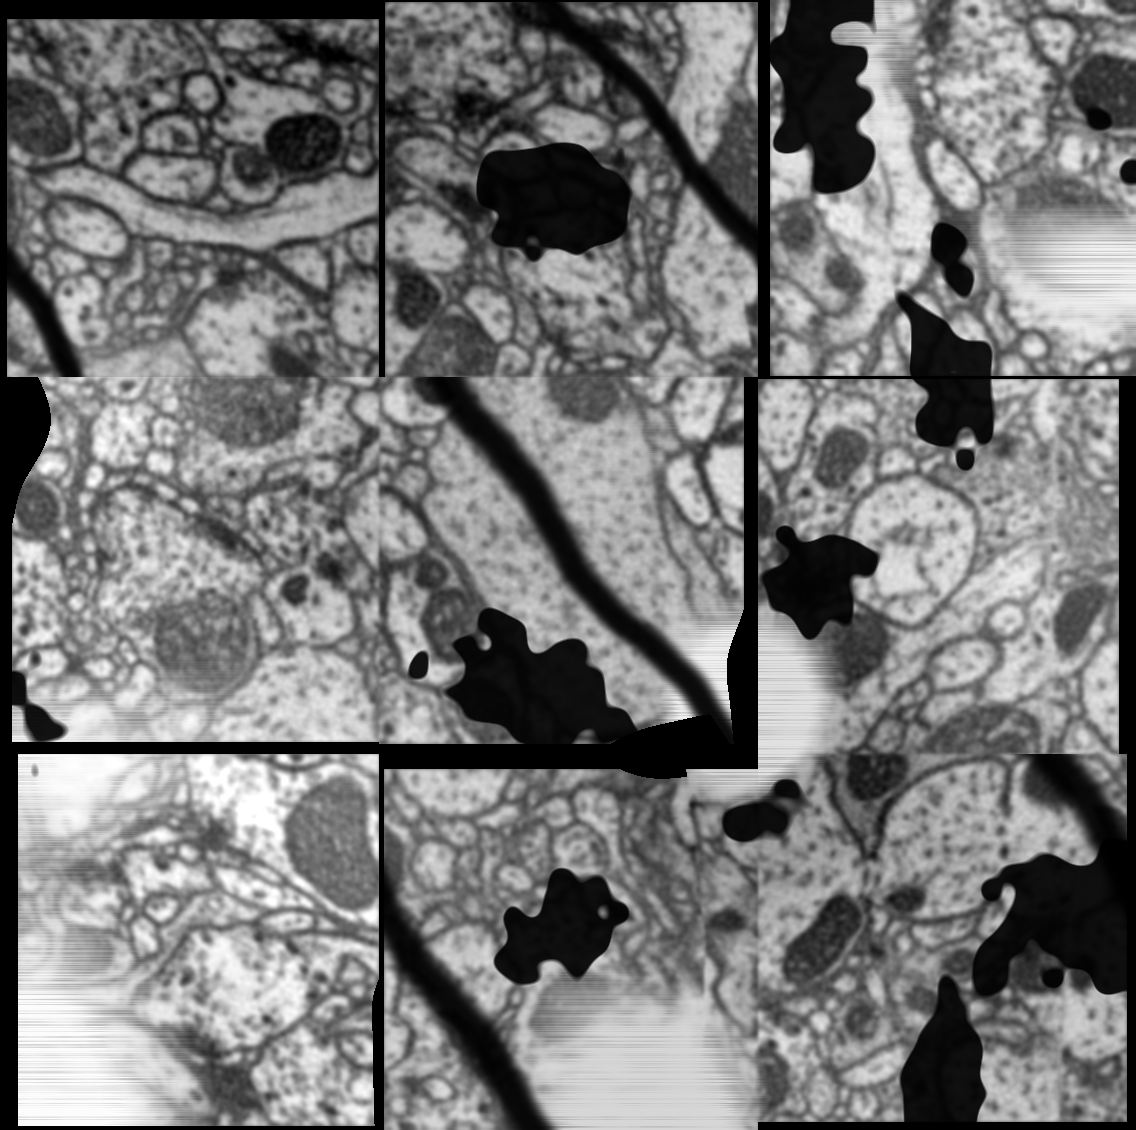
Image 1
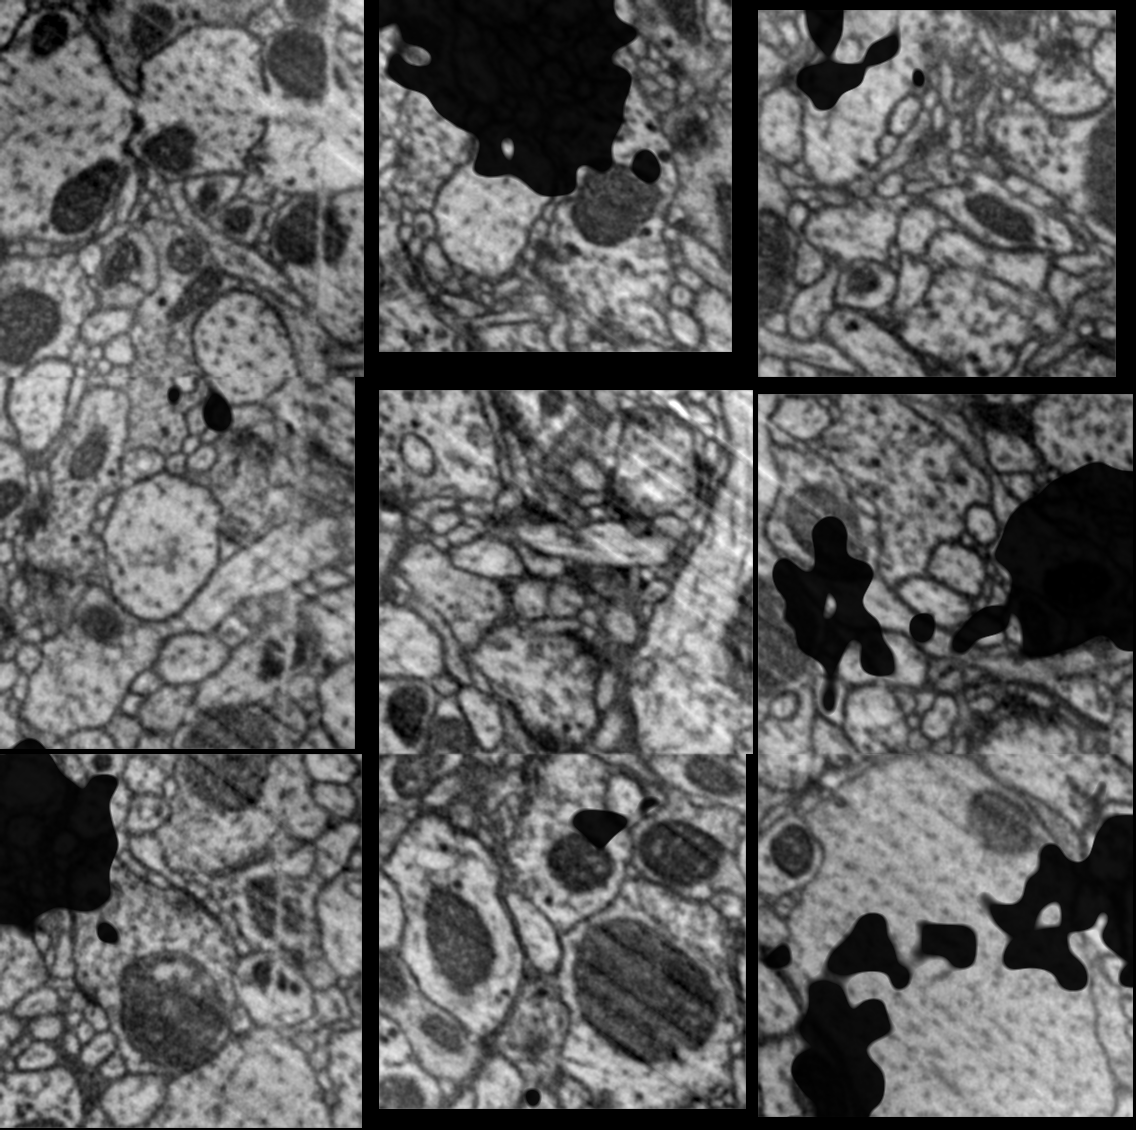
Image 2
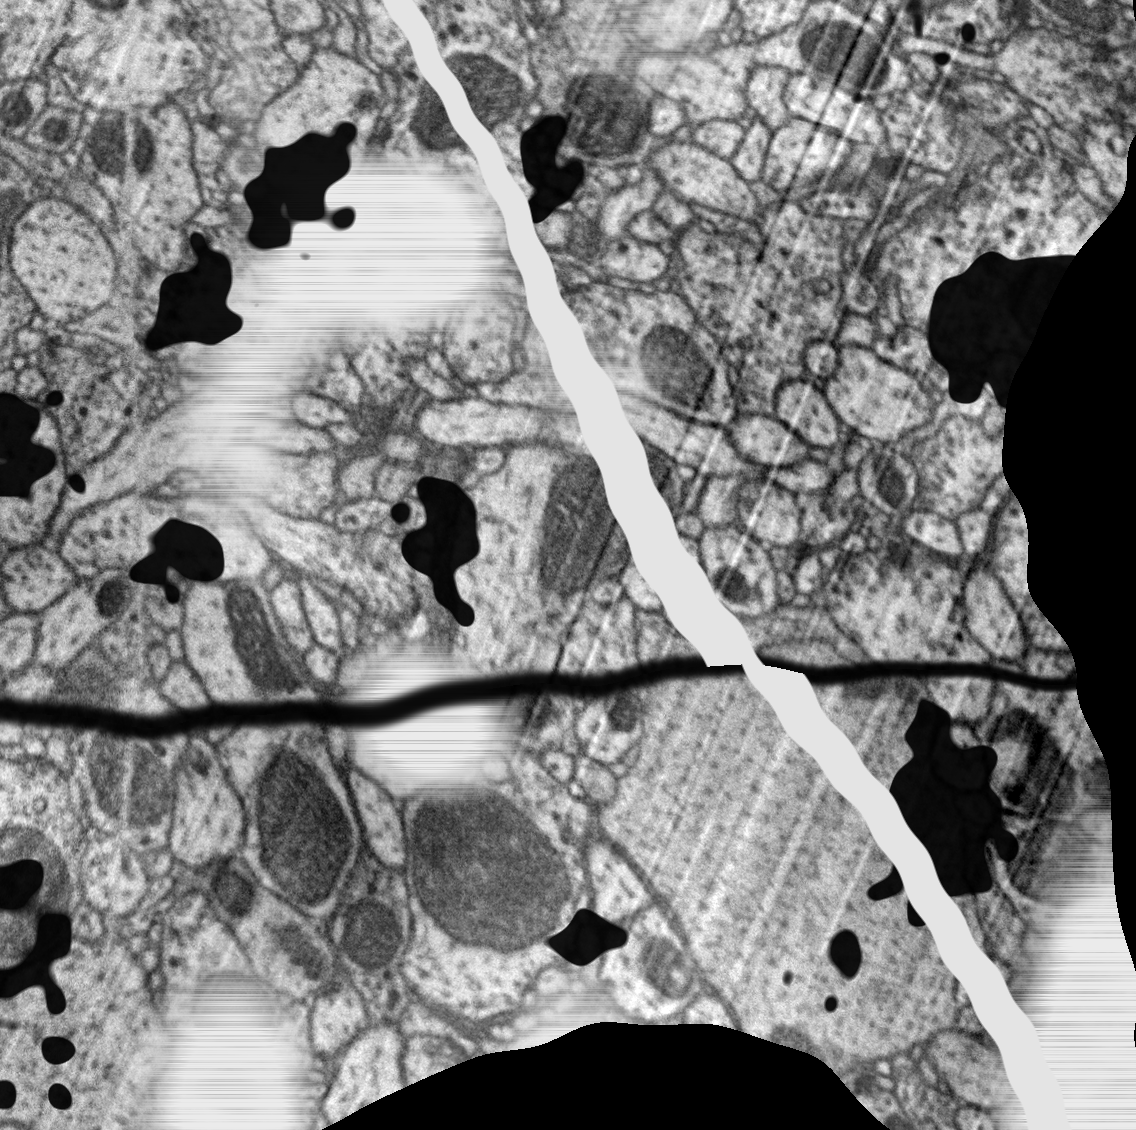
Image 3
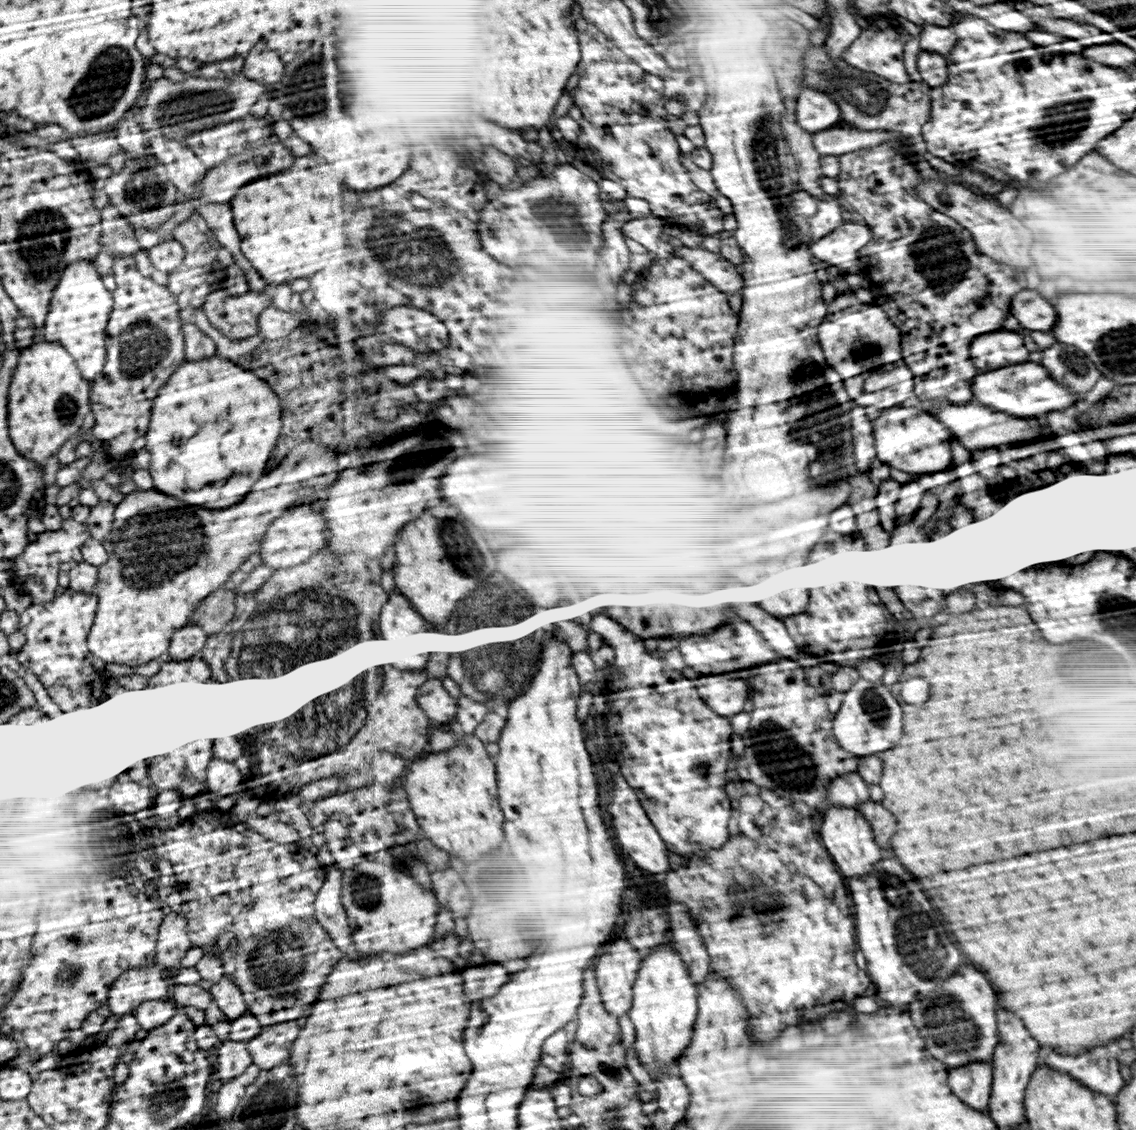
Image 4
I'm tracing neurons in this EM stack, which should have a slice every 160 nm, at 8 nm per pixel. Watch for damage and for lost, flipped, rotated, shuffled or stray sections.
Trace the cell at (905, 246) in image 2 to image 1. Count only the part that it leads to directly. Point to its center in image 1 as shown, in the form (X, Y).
(148, 871)

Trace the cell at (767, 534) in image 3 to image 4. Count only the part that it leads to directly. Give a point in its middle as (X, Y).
(907, 436)

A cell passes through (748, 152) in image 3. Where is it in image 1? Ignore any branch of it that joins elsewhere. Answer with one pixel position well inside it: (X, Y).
(144, 931)

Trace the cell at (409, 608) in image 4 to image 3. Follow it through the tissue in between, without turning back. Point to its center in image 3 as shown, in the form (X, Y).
(182, 685)

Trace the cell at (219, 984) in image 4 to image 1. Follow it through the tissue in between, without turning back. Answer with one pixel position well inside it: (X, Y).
(142, 681)

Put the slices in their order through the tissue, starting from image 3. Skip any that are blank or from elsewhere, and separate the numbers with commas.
3, 2, 1, 4

